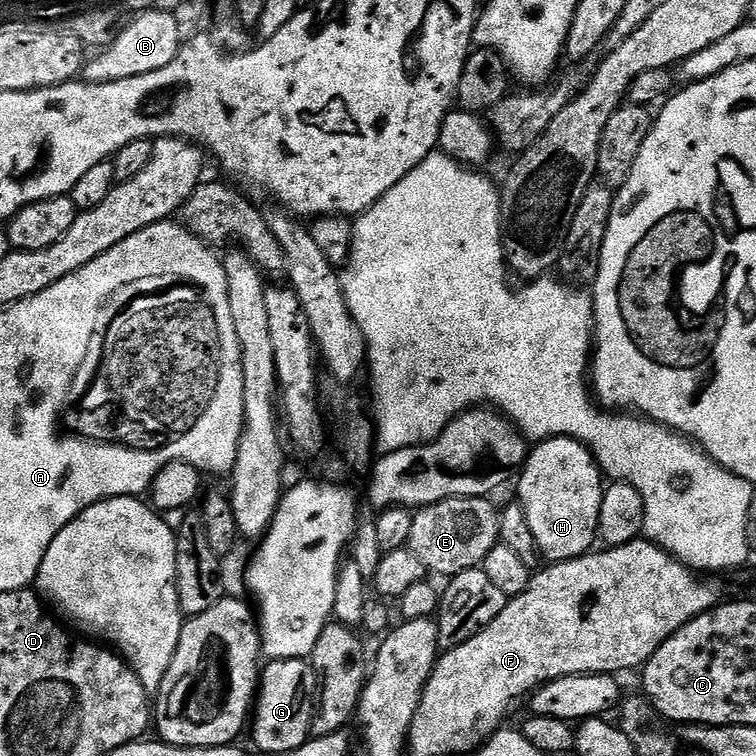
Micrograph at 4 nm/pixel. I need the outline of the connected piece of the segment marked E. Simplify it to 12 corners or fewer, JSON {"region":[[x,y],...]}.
{"region":[[483,496],[419,509],[407,548],[443,578],[500,543]]}

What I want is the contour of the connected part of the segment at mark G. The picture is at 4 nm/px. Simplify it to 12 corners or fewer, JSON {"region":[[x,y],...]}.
{"region":[[307,659],[265,663],[250,724],[264,752],[287,754],[312,730]]}

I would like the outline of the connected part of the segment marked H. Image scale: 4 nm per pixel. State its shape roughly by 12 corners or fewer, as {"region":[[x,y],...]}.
{"region":[[539,441],[518,502],[549,561],[593,551],[606,480],[585,444]]}

